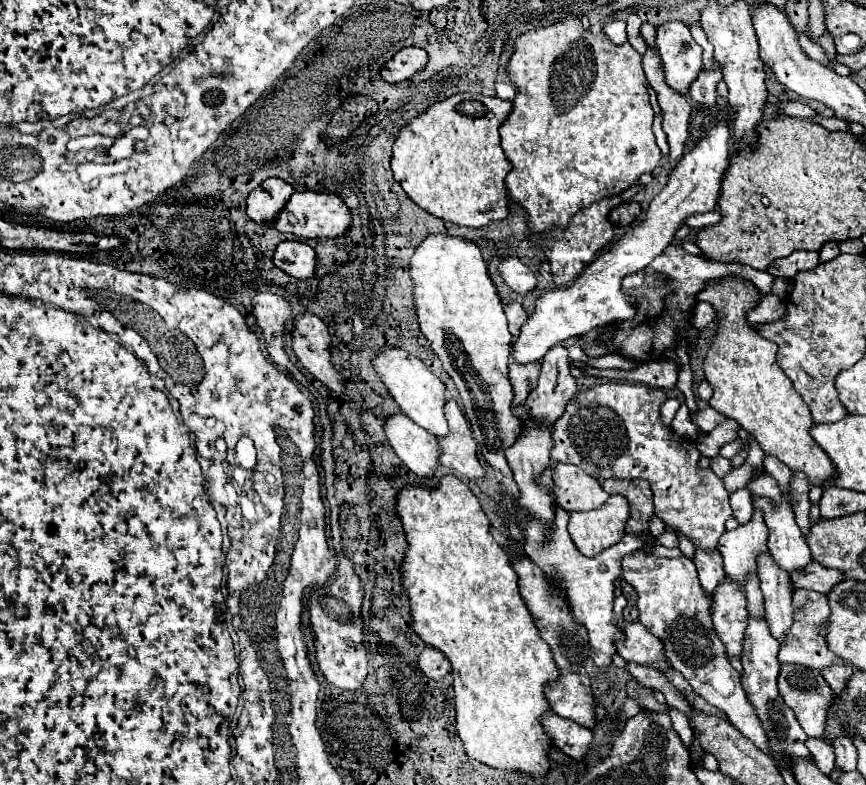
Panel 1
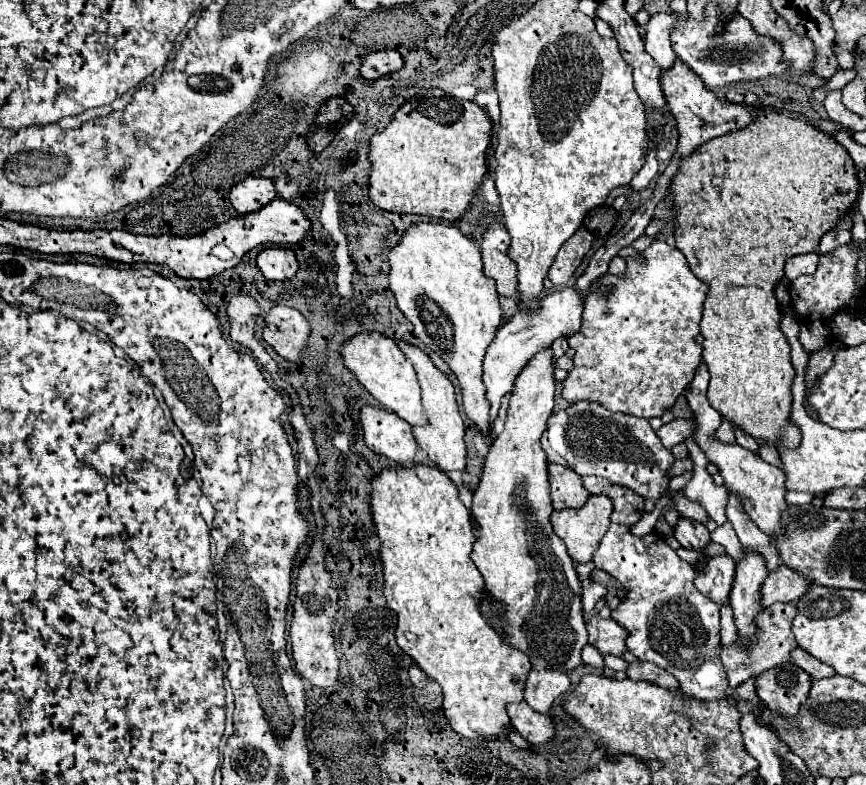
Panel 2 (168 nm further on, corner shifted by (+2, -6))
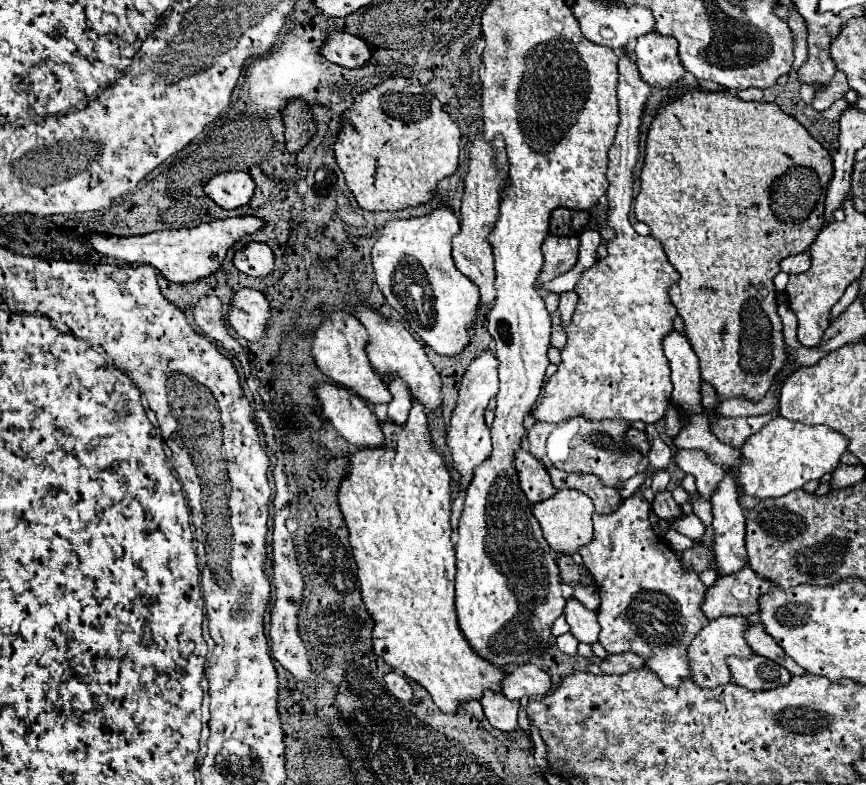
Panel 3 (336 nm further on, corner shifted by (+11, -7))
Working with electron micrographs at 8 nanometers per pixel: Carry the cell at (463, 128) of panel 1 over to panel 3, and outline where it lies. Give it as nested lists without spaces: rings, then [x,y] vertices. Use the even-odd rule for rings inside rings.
[[[389,78],[381,84],[377,84],[375,88],[371,88],[369,92],[361,94],[355,98],[355,104],[349,108],[349,112],[343,116],[343,130],[339,134],[339,140],[335,142],[335,158],[339,162],[339,168],[345,172],[345,180],[347,180],[347,186],[349,190],[353,192],[353,196],[357,198],[359,206],[363,210],[391,210],[391,212],[397,212],[397,210],[405,210],[405,208],[415,208],[415,206],[421,206],[421,204],[429,204],[435,194],[437,194],[437,184],[443,180],[443,178],[449,178],[457,168],[459,168],[459,142],[461,142],[461,136],[463,136],[463,130],[459,128],[459,124],[451,118],[451,114],[447,114],[441,106],[441,102],[429,94],[421,84],[419,80],[415,78]]]

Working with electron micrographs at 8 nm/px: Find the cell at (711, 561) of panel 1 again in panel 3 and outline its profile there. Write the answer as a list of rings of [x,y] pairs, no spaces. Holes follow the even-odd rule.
[[[667,490],[655,496],[655,500],[653,500],[653,510],[655,510],[655,514],[657,514],[661,520],[667,520],[667,522],[675,522],[675,520],[679,520],[679,518],[685,516],[683,510],[681,510],[681,506],[673,500],[671,492],[667,492]]]

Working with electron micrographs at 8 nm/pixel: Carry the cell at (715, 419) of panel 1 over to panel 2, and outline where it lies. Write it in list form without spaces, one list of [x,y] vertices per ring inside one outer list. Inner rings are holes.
[[[674,419],[674,421],[662,425],[656,431],[656,435],[666,445],[666,449],[672,449],[674,445],[690,439],[692,433],[694,433],[694,423],[692,421],[684,421],[684,419]]]

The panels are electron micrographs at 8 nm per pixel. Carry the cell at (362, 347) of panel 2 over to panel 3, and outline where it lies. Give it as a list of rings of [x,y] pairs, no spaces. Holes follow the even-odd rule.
[[[333,312],[323,320],[319,330],[315,332],[311,352],[313,352],[315,364],[319,366],[319,370],[325,376],[329,376],[333,382],[349,388],[351,392],[365,398],[373,406],[389,404],[393,400],[393,394],[389,392],[387,384],[375,374],[371,362],[369,362],[369,356],[365,352],[367,344],[369,344],[369,332],[355,316],[351,316],[347,312]]]

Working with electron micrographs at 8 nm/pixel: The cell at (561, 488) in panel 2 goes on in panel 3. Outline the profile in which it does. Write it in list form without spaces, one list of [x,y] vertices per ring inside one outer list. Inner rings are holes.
[[[527,450],[517,452],[517,472],[519,472],[521,488],[533,504],[547,500],[557,492],[547,468]]]

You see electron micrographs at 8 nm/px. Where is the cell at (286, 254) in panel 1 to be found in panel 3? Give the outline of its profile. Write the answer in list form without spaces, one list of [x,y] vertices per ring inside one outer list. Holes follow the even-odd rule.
[[[251,242],[235,254],[233,264],[237,266],[239,272],[247,276],[263,278],[275,270],[275,254],[267,244]]]

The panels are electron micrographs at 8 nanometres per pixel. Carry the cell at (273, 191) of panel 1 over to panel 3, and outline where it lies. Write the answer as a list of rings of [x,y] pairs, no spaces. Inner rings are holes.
[[[227,172],[205,184],[207,196],[225,210],[247,206],[255,194],[255,182],[247,172]]]

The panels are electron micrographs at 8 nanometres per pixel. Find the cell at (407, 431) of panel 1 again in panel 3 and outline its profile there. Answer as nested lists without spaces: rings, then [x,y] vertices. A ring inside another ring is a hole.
[[[321,384],[317,388],[317,398],[323,406],[325,418],[339,430],[339,434],[357,448],[385,448],[385,438],[381,430],[381,420],[375,416],[375,412],[369,408],[369,404],[359,398],[355,392],[349,392],[347,388],[341,388],[337,384]]]

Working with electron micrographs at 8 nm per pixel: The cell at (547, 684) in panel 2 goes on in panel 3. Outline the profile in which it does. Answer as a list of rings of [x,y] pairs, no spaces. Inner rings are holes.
[[[523,664],[505,676],[501,686],[509,700],[521,700],[523,696],[545,696],[551,690],[551,678],[535,664]]]

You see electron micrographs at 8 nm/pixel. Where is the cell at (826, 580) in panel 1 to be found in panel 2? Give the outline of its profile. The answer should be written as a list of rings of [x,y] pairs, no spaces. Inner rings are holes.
[[[786,565],[778,567],[778,571],[768,573],[762,583],[762,607],[770,607],[772,603],[794,603],[810,589],[810,581],[806,581],[796,571]]]

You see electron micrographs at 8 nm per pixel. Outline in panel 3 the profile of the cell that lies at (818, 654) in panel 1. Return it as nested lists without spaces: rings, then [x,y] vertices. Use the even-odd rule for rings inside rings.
[[[729,616],[729,618],[717,618],[711,620],[693,640],[693,644],[689,646],[689,664],[693,668],[693,676],[695,682],[701,688],[717,688],[721,684],[729,684],[731,682],[731,670],[727,666],[727,658],[729,656],[737,656],[737,658],[751,658],[755,652],[749,646],[749,642],[745,640],[745,632],[751,626],[749,618],[745,616]]]

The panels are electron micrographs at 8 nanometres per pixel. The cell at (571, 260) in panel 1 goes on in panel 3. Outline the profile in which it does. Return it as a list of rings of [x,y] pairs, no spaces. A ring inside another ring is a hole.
[[[547,236],[543,244],[545,266],[539,274],[539,284],[545,284],[561,274],[565,274],[577,262],[579,238],[577,236]]]

